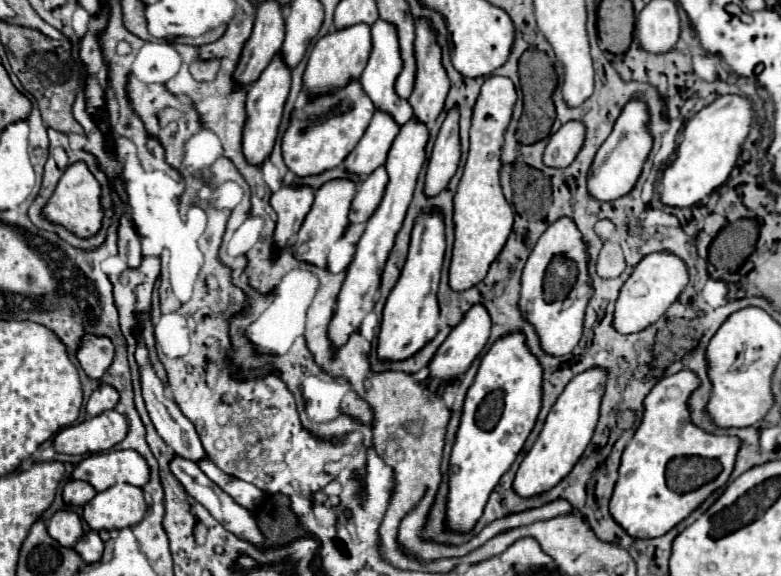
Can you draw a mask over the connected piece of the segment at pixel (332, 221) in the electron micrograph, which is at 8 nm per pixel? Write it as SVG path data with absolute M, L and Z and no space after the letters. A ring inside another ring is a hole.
M330 179L320 189L316 189L312 209L306 215L306 221L302 223L300 233L296 233L294 243L292 243L294 255L300 261L306 261L306 263L312 263L318 267L326 267L326 257L328 257L330 247L346 233L348 211L350 211L350 203L354 199L354 193L356 193L356 183L352 179ZM298 235L300 235L300 239L298 239ZM300 247L304 247L304 251L298 255Z

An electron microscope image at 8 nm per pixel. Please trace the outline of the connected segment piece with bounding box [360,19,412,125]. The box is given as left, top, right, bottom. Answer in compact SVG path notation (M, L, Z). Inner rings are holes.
M378 19L374 25L372 25L372 53L370 53L370 61L364 69L364 73L360 75L360 83L364 87L364 91L368 93L368 97L372 99L372 103L390 113L400 125L404 125L410 117L412 117L412 107L406 99L398 97L394 85L396 85L396 79L400 75L404 67L404 61L402 61L402 55L400 55L400 41L398 41L398 29L396 25L392 25L390 21L384 21L384 19Z

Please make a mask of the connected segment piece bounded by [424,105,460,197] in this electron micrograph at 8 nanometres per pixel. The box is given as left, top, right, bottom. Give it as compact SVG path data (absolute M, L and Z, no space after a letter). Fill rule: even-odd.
M454 105L442 123L426 173L426 195L438 195L456 173L460 161L460 113Z

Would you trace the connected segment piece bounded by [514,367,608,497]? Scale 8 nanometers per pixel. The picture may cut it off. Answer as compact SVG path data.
M590 367L584 373L576 375L566 385L562 395L550 409L544 429L540 431L540 437L536 439L534 447L528 451L528 455L524 457L524 461L520 463L520 469L516 473L514 489L522 497L530 497L530 495L552 489L562 477L566 477L572 471L572 467L582 457L584 449L588 447L588 443L594 435L606 381L608 381L608 371L604 367Z

